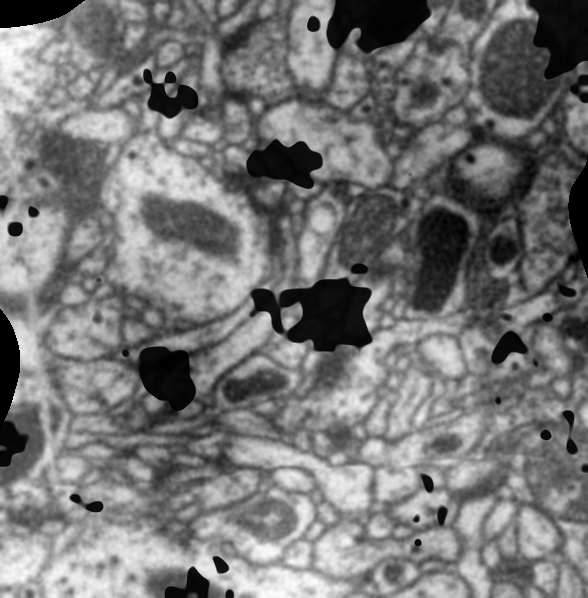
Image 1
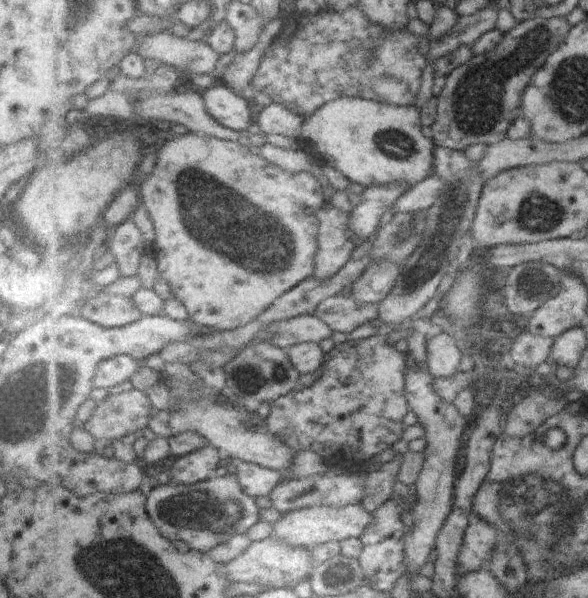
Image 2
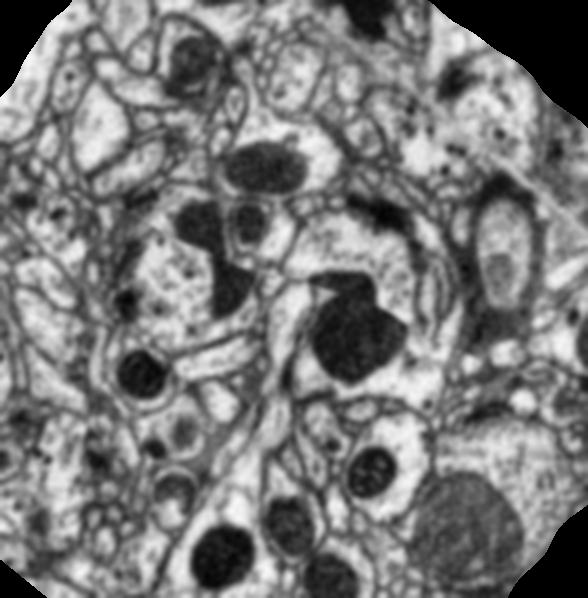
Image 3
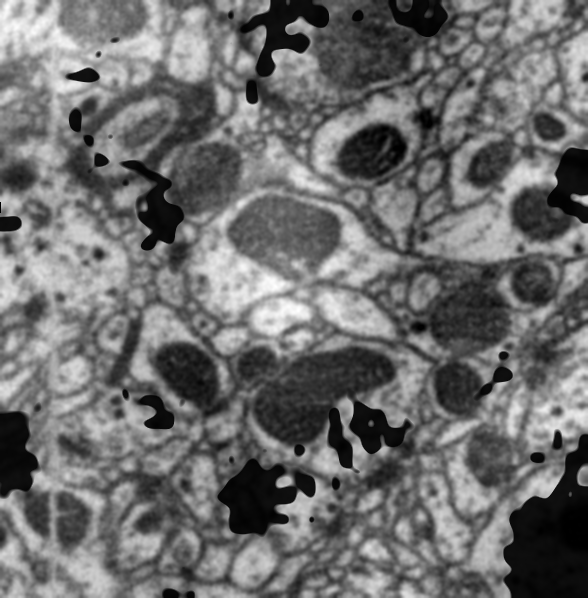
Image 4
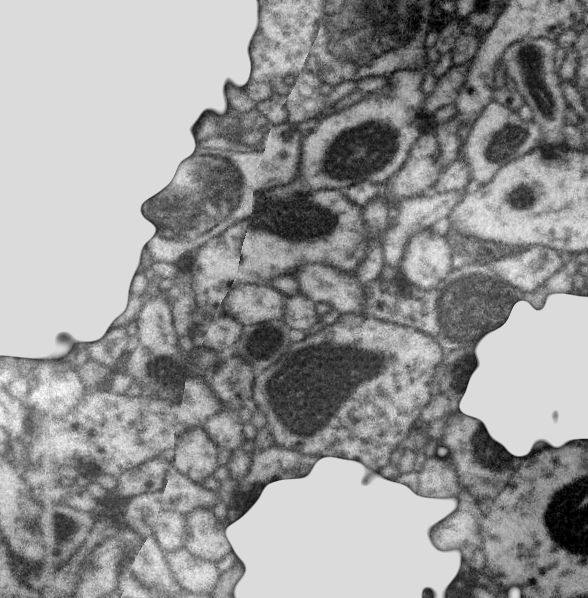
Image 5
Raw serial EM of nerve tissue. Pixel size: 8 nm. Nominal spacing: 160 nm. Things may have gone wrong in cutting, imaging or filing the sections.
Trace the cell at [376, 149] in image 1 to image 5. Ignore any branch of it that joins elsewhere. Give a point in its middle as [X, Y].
[372, 141]

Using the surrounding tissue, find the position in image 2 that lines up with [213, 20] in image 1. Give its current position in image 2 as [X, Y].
[272, 13]

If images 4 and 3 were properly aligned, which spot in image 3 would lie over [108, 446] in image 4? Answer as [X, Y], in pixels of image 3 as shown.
[282, 55]

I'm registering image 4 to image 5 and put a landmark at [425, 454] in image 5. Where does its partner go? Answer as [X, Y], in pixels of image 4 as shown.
[421, 467]

